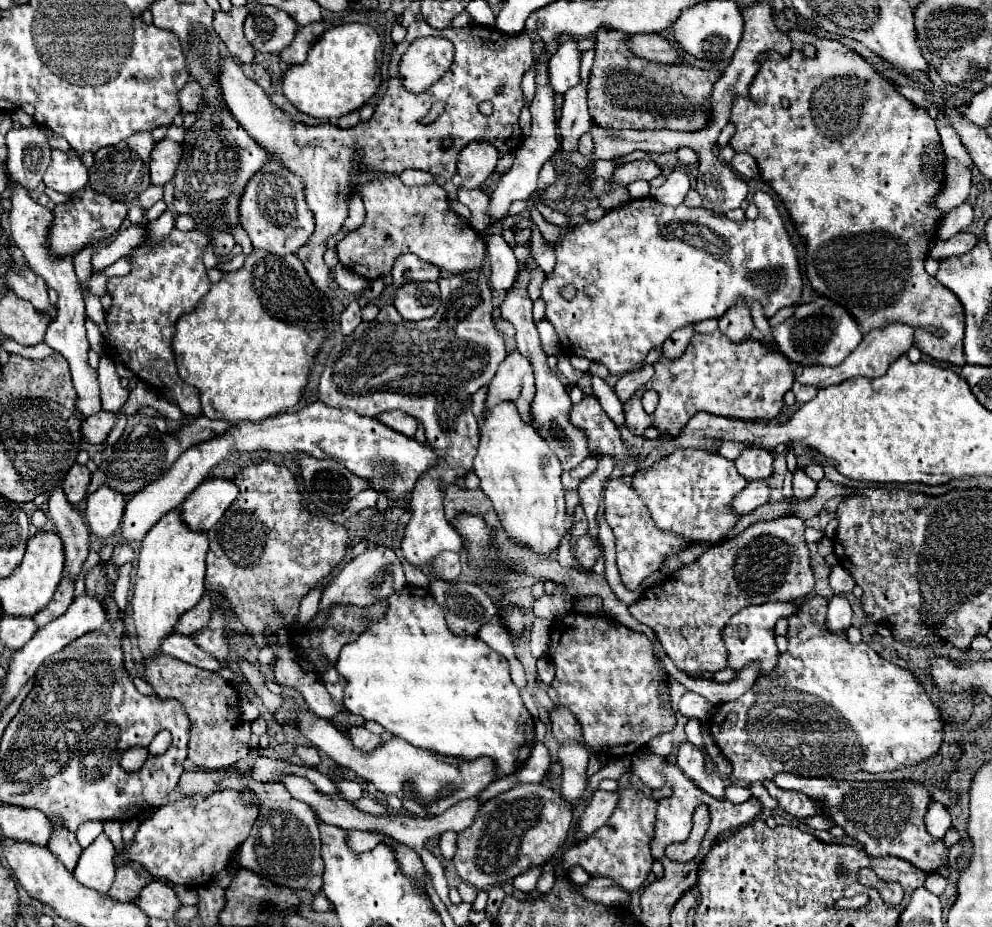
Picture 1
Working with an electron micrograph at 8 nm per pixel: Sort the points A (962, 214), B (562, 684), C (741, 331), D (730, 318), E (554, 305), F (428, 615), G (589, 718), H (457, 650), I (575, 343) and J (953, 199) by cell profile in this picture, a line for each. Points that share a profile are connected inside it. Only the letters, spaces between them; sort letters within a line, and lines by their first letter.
A
B G
C D
E I
F H
J

